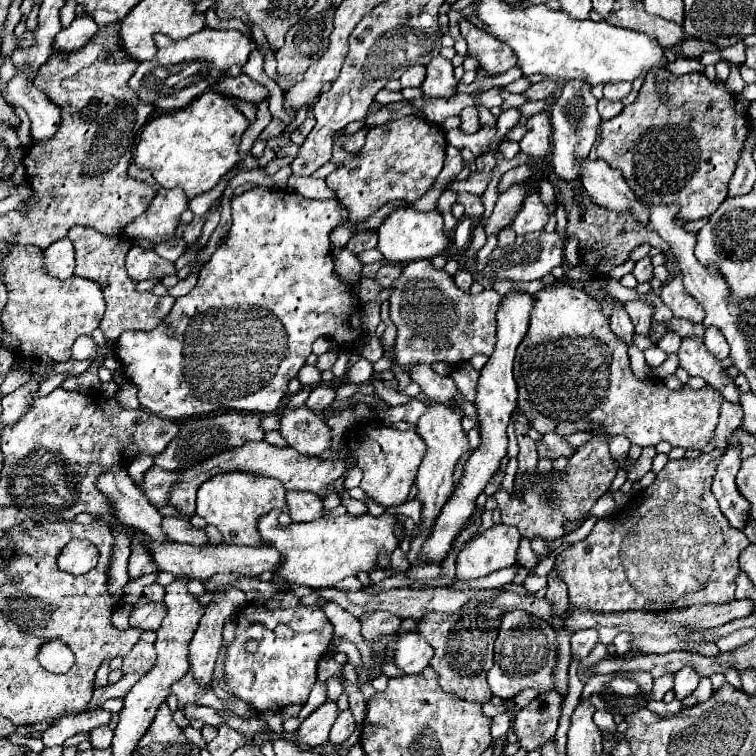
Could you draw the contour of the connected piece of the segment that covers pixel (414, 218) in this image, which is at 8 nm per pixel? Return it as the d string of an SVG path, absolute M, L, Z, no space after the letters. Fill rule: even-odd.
M395 209L379 227L377 249L389 263L409 263L417 259L433 259L441 255L449 245L449 237L443 231L443 217L439 211L417 213L413 209Z

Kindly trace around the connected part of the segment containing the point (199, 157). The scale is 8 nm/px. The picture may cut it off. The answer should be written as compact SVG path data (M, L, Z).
M209 89L185 109L151 119L135 147L133 163L139 169L149 169L161 187L181 187L187 199L193 199L211 191L221 177L235 167L241 135L247 127L249 121L237 111L233 99Z

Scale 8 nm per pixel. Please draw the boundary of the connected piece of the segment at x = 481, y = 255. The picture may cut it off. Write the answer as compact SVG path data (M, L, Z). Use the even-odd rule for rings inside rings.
M497 233L489 235L489 237L487 237L487 243L483 245L483 249L477 253L477 271L483 271L483 267L485 267L485 263L487 263L485 257L489 257L495 247L497 247Z

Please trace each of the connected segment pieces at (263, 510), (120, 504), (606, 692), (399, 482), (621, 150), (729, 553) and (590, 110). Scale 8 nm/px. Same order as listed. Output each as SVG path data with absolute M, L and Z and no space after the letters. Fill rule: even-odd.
M219 473L205 481L197 491L197 515L201 515L209 525L215 525L225 543L235 545L249 545L261 547L265 545L259 531L257 521L261 515L267 515L273 509L281 509L279 523L291 525L289 509L285 503L285 487L281 481L263 477L263 475L249 475L249 473Z
M115 467L97 479L97 487L101 493L105 493L111 501L111 505L117 511L117 517L133 525L141 531L145 531L151 539L157 541L169 541L165 533L161 531L161 519L163 515L159 509L133 485L131 477L125 473L125 469Z
M617 671L611 675L593 675L589 679L589 683L585 683L583 689L583 697L589 699L595 709L603 709L603 711L611 711L611 713L619 713L623 717L647 707L649 703L649 695L653 691L653 677L645 671Z
M376 421L360 423L347 435L347 447L355 457L357 467L363 471L361 489L383 507L397 507L407 501L413 485L413 475L425 455L425 443L415 431L399 431L393 427L379 425Z
M651 71L647 77L645 77L645 83L639 91L639 97L633 105L627 105L617 117L613 117L611 121L603 121L601 123L601 137L603 141L599 143L597 147L597 153L599 153L599 159L607 161L613 169L619 169L625 177L625 181L629 183L629 187L635 191L635 195L647 203L677 203L681 205L681 211L679 211L679 219L681 221L695 221L695 219L703 219L703 217L709 217L713 211L717 211L717 207L725 201L727 197L727 185L729 185L729 179L733 177L733 171L737 167L737 155L741 155L741 143L745 143L745 131L749 131L749 127L745 127L745 123L749 123L749 115L743 115L735 109L735 97L733 93L727 91L725 83L721 81L709 81L705 77L705 73L687 73L687 75L681 75L681 77L675 77L671 75L669 71ZM657 77L659 79L665 79L667 83L667 89L665 89L665 95L669 95L669 99L661 99L659 91L657 91Z
M725 449L699 455L695 459L669 461L655 483L637 493L627 507L609 519L599 519L587 539L569 545L557 555L557 577L567 585L569 607L595 613L617 611L667 611L697 603L729 603L735 599L735 575L739 575L739 555L749 545L743 531L729 525L711 493L711 481Z
M581 79L567 81L563 87L561 97L551 109L551 123L553 123L553 169L555 173L565 179L573 181L581 175L579 159L585 159L597 139L597 125L601 117L597 113L597 99L591 93L589 83L581 83Z

